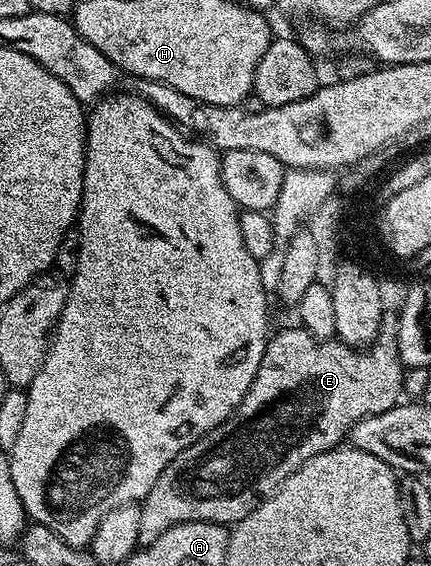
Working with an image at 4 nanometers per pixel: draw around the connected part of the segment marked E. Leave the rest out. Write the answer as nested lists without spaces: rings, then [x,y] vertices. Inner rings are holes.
[[[390,310],[383,311],[382,325],[378,331],[378,336],[374,339],[374,343],[369,345],[368,350],[349,348],[337,338],[318,340],[308,329],[301,326],[286,328],[283,332],[276,333],[275,336],[273,333],[266,341],[264,358],[256,370],[256,378],[252,382],[252,386],[248,386],[248,394],[244,394],[240,406],[236,406],[234,413],[224,423],[213,428],[208,434],[201,436],[196,442],[192,442],[192,446],[188,446],[180,454],[176,454],[176,458],[172,458],[172,462],[168,462],[168,466],[162,471],[160,478],[156,478],[156,486],[152,486],[152,490],[148,490],[146,497],[140,501],[142,513],[140,514],[139,545],[145,546],[156,542],[156,538],[160,538],[160,534],[164,534],[164,530],[193,520],[203,520],[204,522],[227,526],[237,524],[239,520],[243,520],[248,514],[252,514],[252,510],[256,510],[259,502],[274,493],[293,472],[300,470],[300,466],[304,466],[304,462],[308,462],[316,454],[324,454],[328,450],[339,447],[349,437],[350,428],[356,426],[356,422],[360,422],[372,414],[380,414],[384,410],[395,408],[404,396],[402,390],[403,375],[404,365],[398,353],[398,312],[394,310],[392,312]]]

